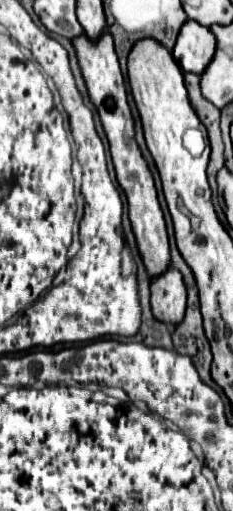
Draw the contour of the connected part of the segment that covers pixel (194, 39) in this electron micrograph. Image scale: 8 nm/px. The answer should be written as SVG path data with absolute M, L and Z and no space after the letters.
M187 21L173 47L173 57L185 73L199 75L209 65L215 53L215 37L209 27L197 25L197 21Z

